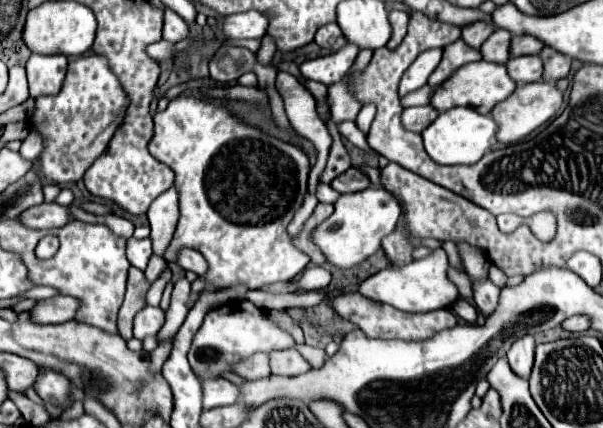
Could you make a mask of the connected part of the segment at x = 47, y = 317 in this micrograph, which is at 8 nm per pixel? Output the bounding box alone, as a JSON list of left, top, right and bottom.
[31,295,79,323]

